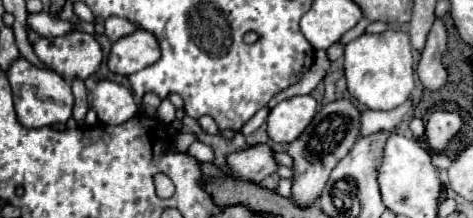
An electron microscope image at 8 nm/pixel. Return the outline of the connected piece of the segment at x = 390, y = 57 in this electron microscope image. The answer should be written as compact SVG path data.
M389 28L383 34L363 34L345 46L345 80L349 94L369 110L393 110L401 106L415 84L409 34Z

